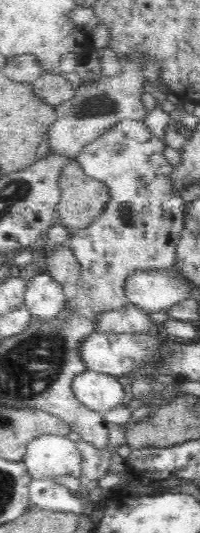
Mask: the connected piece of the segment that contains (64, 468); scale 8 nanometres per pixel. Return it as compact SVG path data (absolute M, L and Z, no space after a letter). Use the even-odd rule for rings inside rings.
M43 434L27 444L22 461L31 478L49 479L79 494L82 458L75 442L65 436Z

